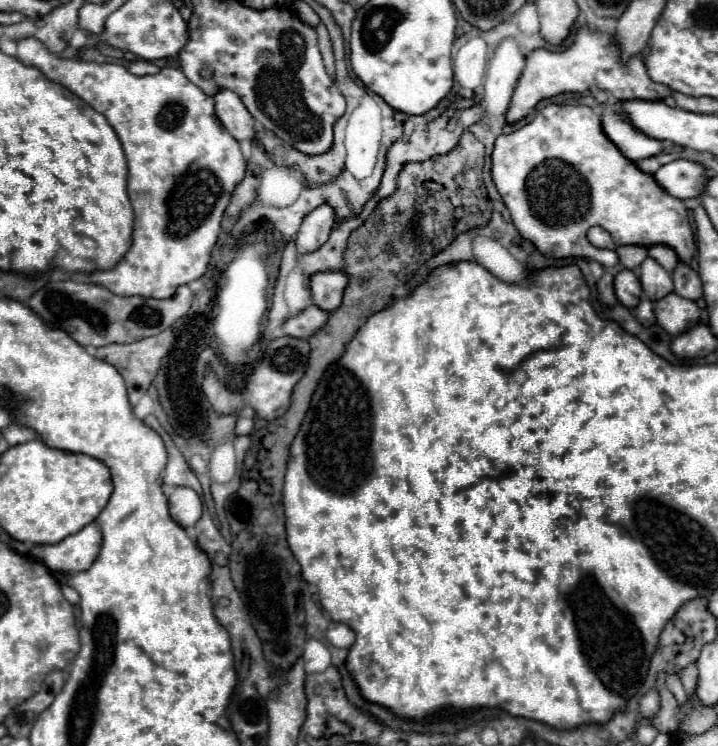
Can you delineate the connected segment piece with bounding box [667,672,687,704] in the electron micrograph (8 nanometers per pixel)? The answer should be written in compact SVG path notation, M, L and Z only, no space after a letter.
M673 672L673 674L669 674L667 676L667 688L675 694L675 698L677 698L677 702L679 704L683 704L685 702L685 688L683 688L683 684L681 684L681 674L679 672Z

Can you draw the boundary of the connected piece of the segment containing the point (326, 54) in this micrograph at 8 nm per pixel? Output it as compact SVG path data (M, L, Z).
M319 24L315 30L317 30L319 50L321 50L321 56L323 56L325 68L327 68L327 72L333 76L333 74L335 74L335 64L333 64L333 48L331 48L331 40L329 40L327 28L325 28L325 24Z

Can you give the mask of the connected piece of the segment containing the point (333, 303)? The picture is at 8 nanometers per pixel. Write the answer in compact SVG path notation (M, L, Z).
M343 272L313 274L311 282L309 282L313 304L321 310L333 312L341 304L345 284L347 284L347 276Z

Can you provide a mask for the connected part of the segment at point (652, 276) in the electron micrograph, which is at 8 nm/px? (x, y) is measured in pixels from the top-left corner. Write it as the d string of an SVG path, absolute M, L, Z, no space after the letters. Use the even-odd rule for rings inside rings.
M645 258L639 266L639 280L643 284L645 294L655 302L661 296L667 296L673 292L673 280L671 274L653 258Z

